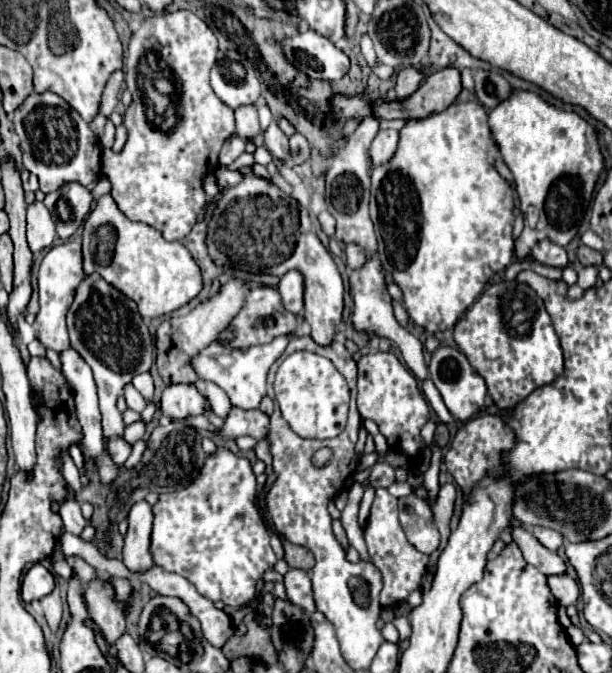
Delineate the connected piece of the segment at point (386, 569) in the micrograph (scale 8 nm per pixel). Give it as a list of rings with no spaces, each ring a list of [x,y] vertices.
[[[376,489],[376,497],[374,497],[374,503],[370,509],[370,517],[368,517],[368,525],[364,529],[364,539],[368,545],[370,559],[378,567],[378,571],[382,573],[384,587],[380,591],[380,603],[384,607],[392,607],[396,603],[406,601],[406,597],[420,587],[420,579],[426,573],[426,565],[428,565],[428,555],[416,551],[406,541],[406,535],[398,523],[396,503],[398,503],[398,499],[392,497],[386,489]]]

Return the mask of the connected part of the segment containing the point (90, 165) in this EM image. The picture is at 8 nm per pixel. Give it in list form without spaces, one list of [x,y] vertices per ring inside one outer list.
[[[32,93],[14,115],[14,127],[20,137],[20,149],[22,149],[22,163],[24,169],[34,173],[40,181],[40,191],[52,193],[54,189],[66,185],[66,183],[80,183],[90,185],[100,179],[100,141],[94,137],[90,125],[80,117],[76,109],[72,109],[62,97],[56,93]]]

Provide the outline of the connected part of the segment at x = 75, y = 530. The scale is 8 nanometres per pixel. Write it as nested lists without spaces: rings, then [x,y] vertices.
[[[68,497],[62,505],[60,505],[60,517],[64,521],[64,527],[68,533],[72,535],[80,535],[82,529],[86,527],[86,519],[80,513],[80,503],[74,497]]]

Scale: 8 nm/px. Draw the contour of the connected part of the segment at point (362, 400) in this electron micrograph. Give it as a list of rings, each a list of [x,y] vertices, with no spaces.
[[[370,353],[358,361],[358,411],[362,419],[372,419],[388,443],[396,443],[396,449],[420,461],[424,443],[420,429],[430,419],[430,405],[418,387],[416,377],[392,355]]]

